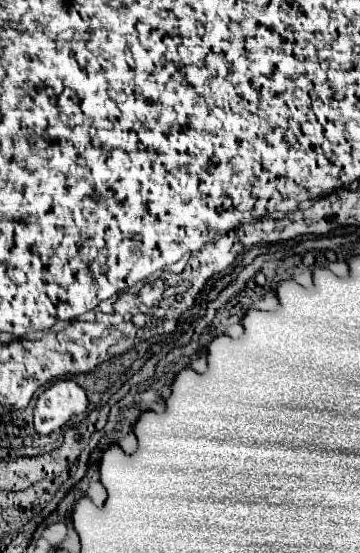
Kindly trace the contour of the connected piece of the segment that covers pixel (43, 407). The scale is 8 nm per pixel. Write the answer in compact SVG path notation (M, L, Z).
M57 380L45 388L35 404L35 430L51 434L59 430L71 416L85 412L85 390L73 380Z

